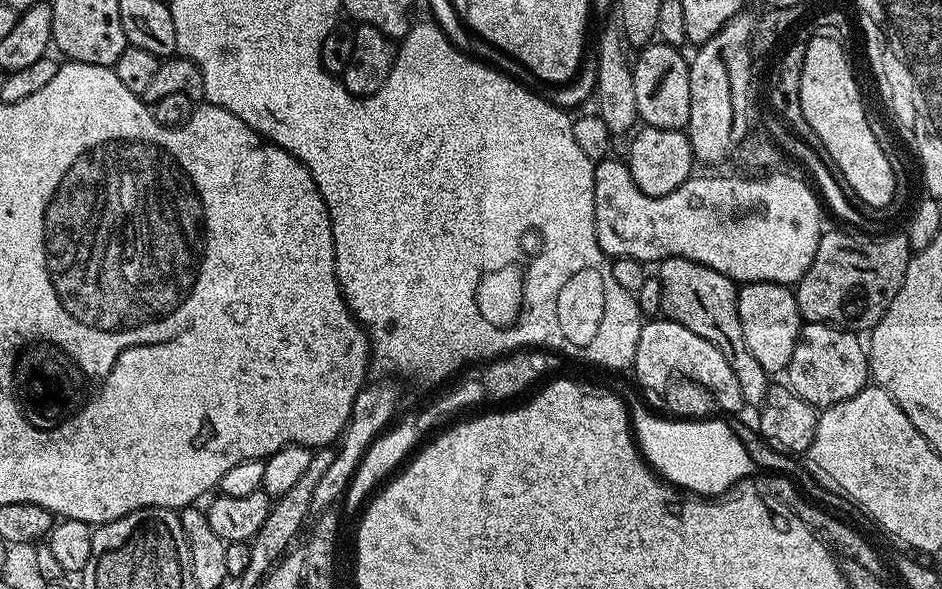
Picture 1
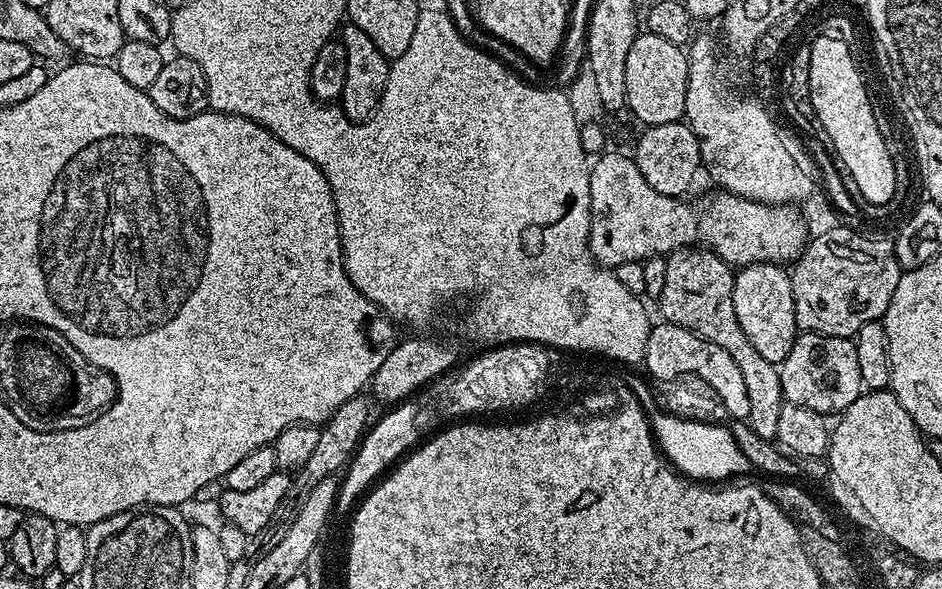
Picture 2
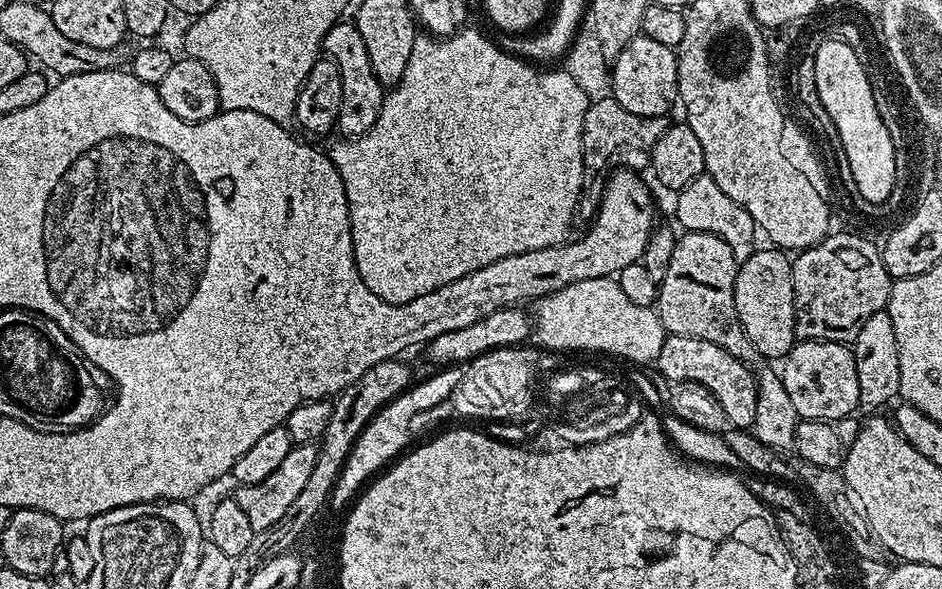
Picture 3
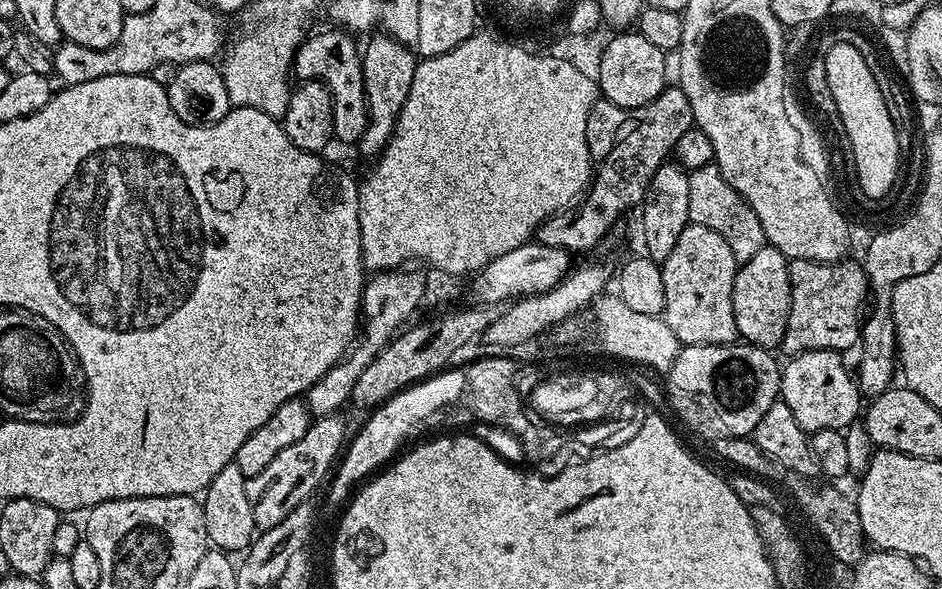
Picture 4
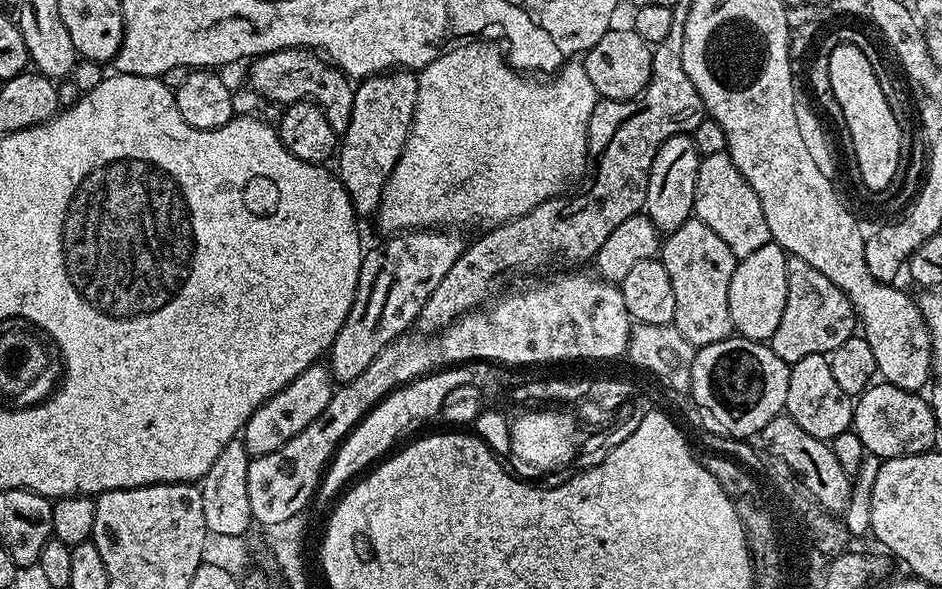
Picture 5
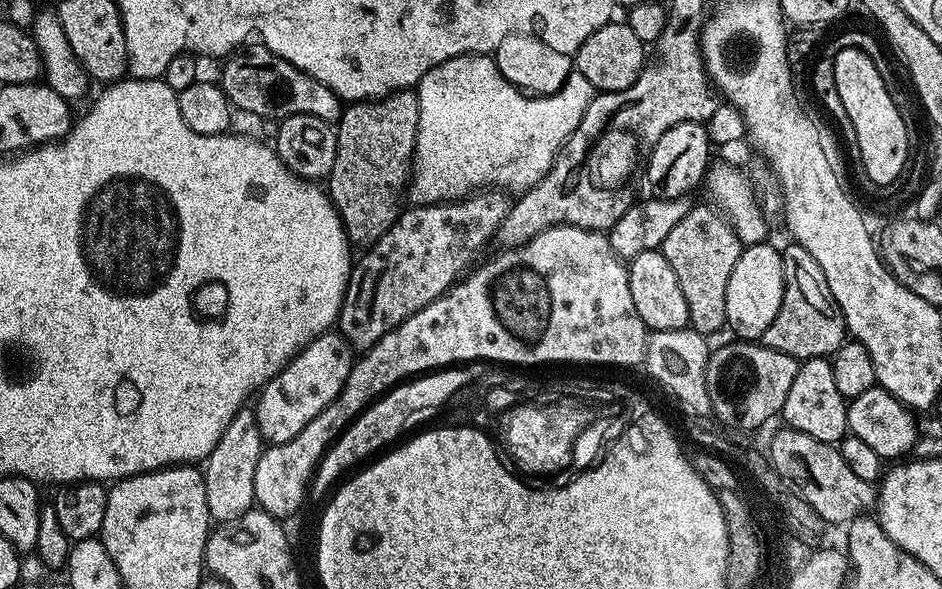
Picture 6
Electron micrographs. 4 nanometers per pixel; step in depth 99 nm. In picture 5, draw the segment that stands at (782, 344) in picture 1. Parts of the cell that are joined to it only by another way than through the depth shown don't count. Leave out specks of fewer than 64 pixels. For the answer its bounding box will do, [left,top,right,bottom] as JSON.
[730,242,789,342]

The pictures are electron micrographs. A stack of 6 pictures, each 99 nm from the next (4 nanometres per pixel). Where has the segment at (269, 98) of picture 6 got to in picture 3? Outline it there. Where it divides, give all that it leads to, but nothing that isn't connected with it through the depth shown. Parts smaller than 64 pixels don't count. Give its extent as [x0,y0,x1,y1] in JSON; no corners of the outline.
[322,22,386,138]

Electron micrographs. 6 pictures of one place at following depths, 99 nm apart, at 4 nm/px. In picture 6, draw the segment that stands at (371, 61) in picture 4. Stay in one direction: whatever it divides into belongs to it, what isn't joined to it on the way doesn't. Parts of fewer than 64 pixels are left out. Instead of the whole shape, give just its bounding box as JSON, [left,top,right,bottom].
[326,90,420,245]

